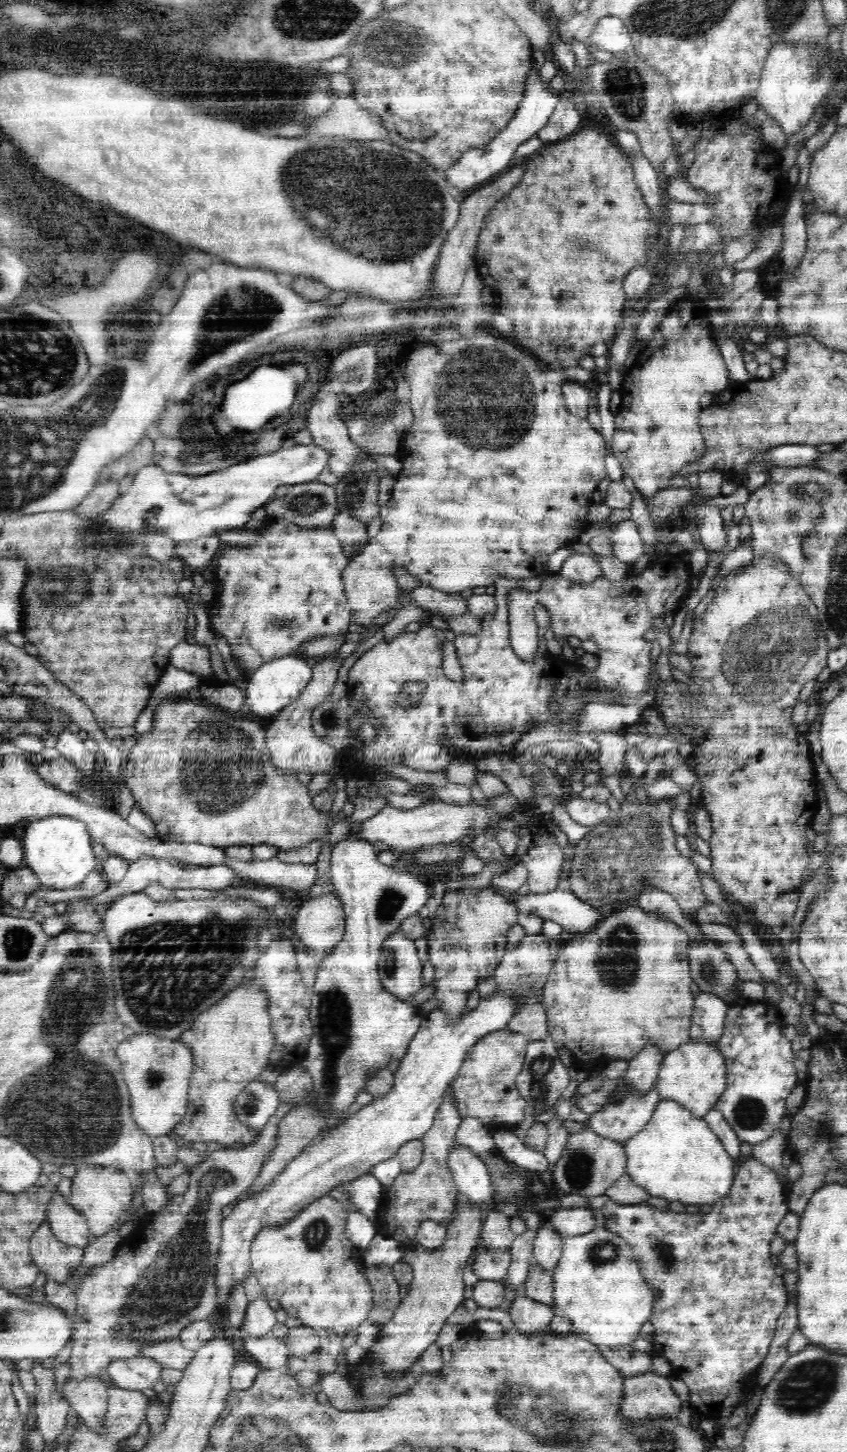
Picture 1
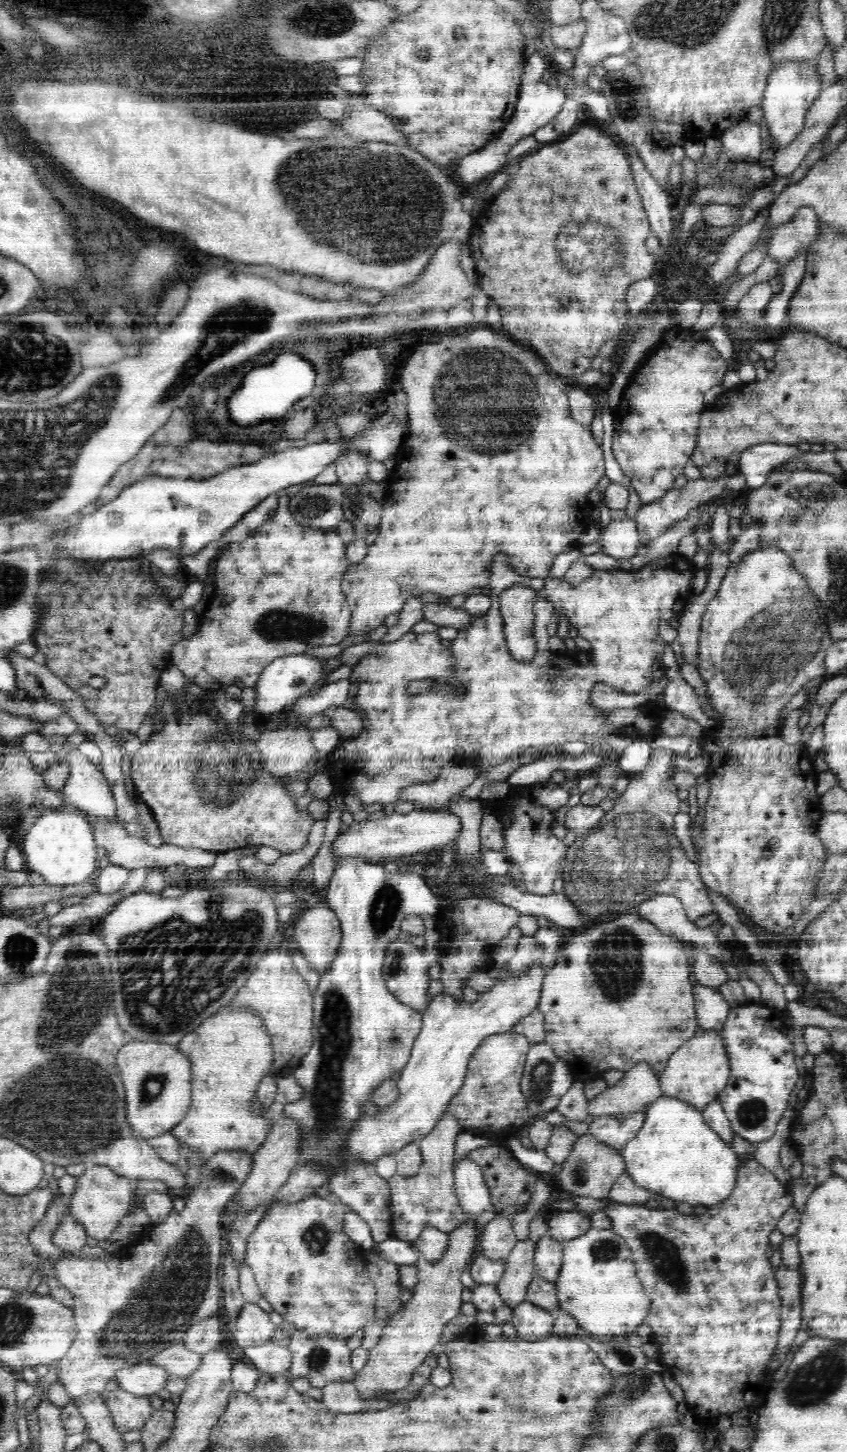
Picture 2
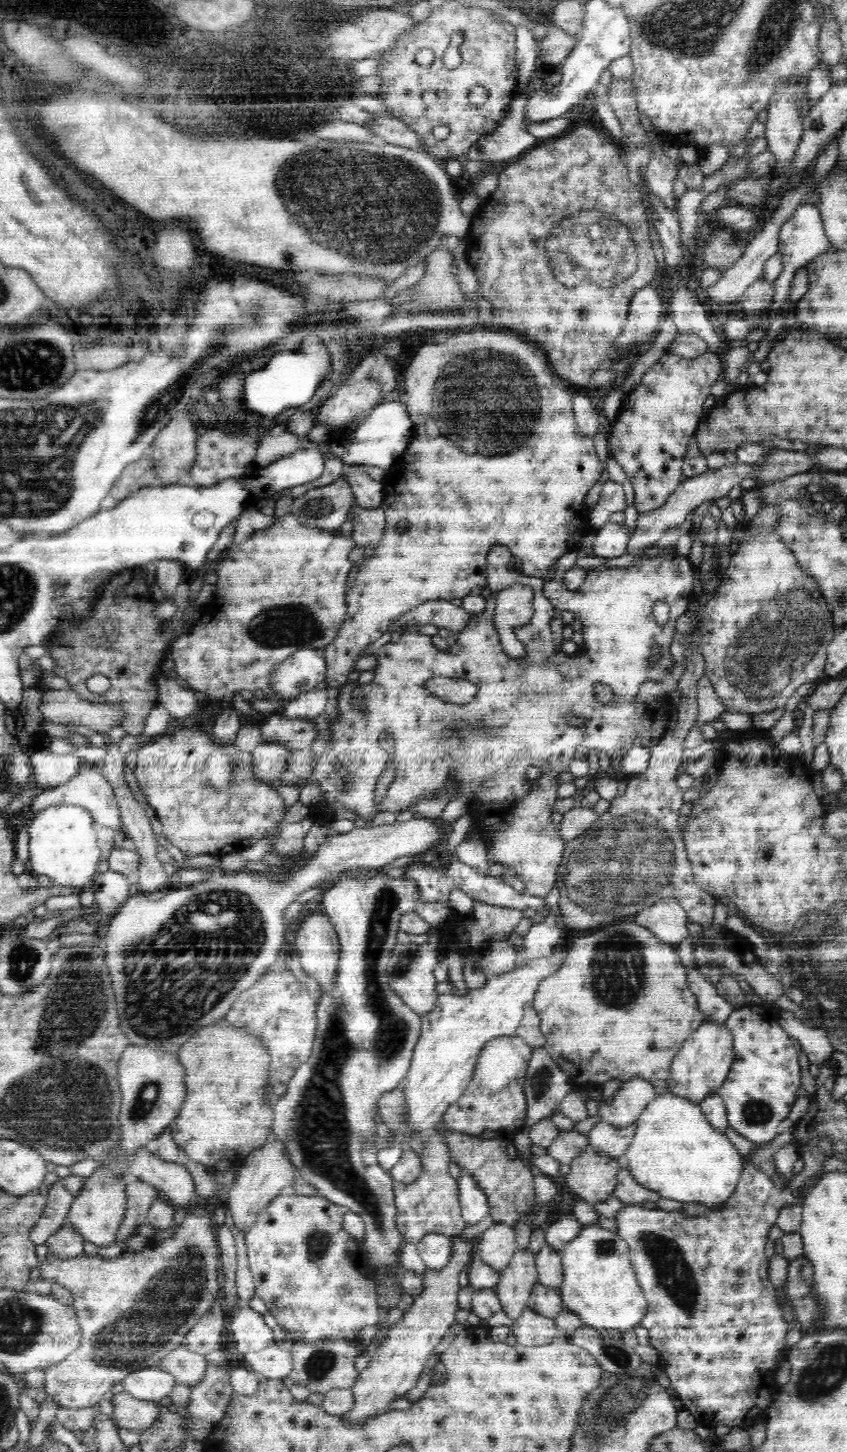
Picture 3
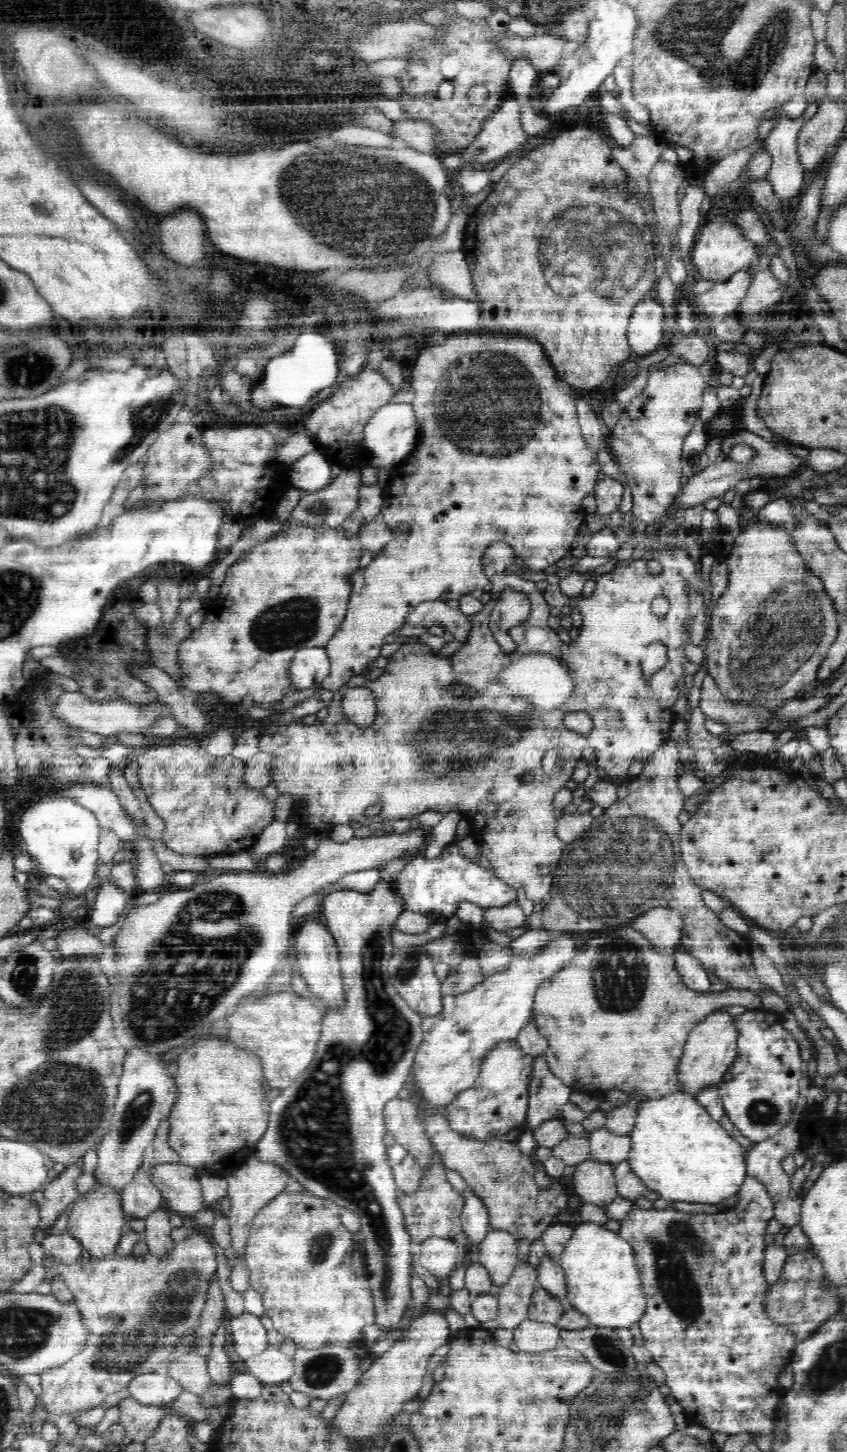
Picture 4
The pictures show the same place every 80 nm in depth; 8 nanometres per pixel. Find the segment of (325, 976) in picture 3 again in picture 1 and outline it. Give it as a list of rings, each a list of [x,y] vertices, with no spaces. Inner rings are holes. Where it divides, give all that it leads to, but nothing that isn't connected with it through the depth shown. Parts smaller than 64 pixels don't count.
[[[335,892],[305,901],[295,916],[296,936],[310,954],[324,960],[342,940],[345,922]]]

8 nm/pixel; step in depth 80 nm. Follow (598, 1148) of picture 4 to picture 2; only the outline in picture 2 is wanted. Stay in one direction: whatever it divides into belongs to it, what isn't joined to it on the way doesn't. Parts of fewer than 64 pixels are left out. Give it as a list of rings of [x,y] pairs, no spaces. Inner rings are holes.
[[[644,1106],[644,1110],[638,1110],[630,1116],[600,1116],[589,1119],[589,1130],[588,1133],[591,1134],[598,1142],[602,1144],[607,1144],[610,1148],[614,1150],[622,1151],[622,1148],[626,1146],[626,1143],[636,1136],[636,1133],[642,1128],[645,1110],[647,1106]]]

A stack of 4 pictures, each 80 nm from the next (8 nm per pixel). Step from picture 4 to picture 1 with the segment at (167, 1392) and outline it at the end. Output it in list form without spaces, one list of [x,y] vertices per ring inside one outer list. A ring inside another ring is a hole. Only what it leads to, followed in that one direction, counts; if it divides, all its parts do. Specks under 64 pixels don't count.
[[[144,1356],[136,1358],[116,1358],[116,1360],[110,1362],[106,1374],[111,1386],[142,1392],[144,1388],[153,1388],[154,1384],[160,1380],[162,1368],[163,1366],[158,1361]]]

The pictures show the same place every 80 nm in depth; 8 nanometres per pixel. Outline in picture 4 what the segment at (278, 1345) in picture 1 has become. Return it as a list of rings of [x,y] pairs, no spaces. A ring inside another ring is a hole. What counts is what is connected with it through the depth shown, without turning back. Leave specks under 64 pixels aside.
[[[272,1346],[260,1355],[250,1356],[245,1360],[249,1373],[264,1385],[289,1381],[294,1374],[294,1361],[283,1354],[279,1346]]]

